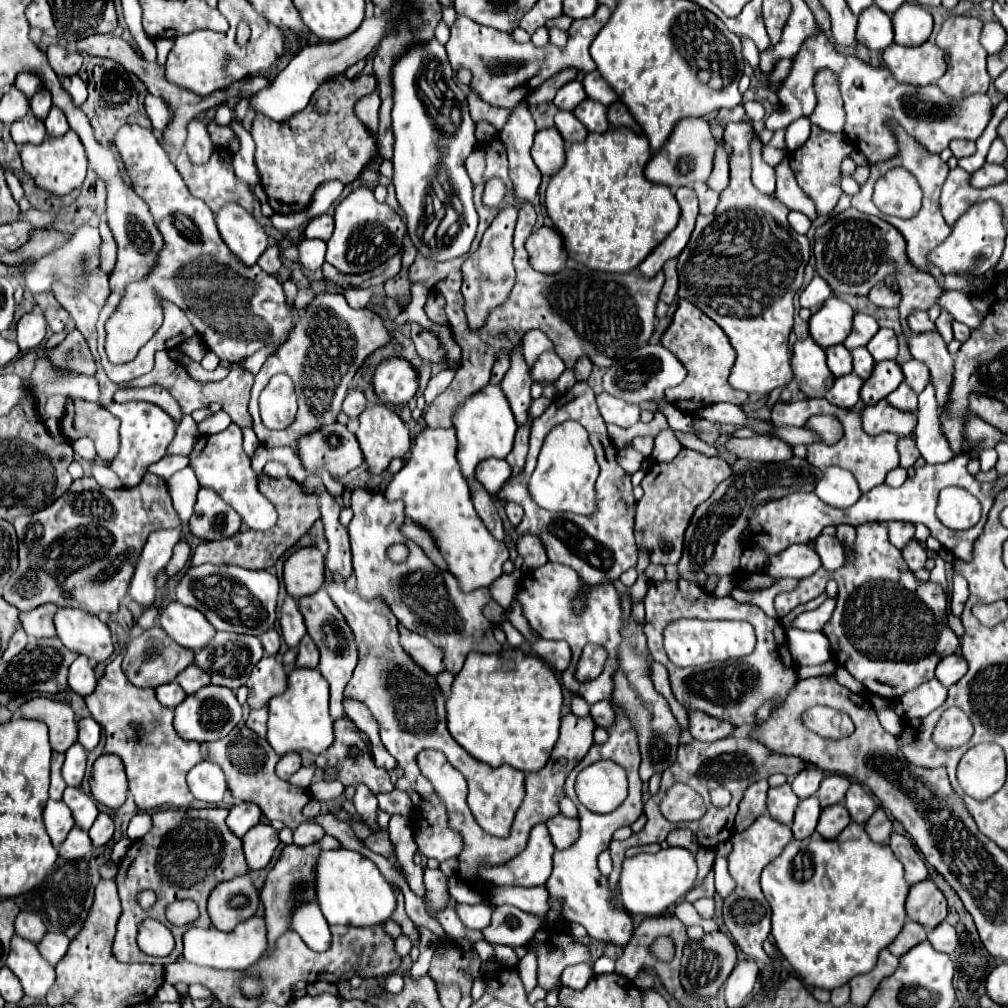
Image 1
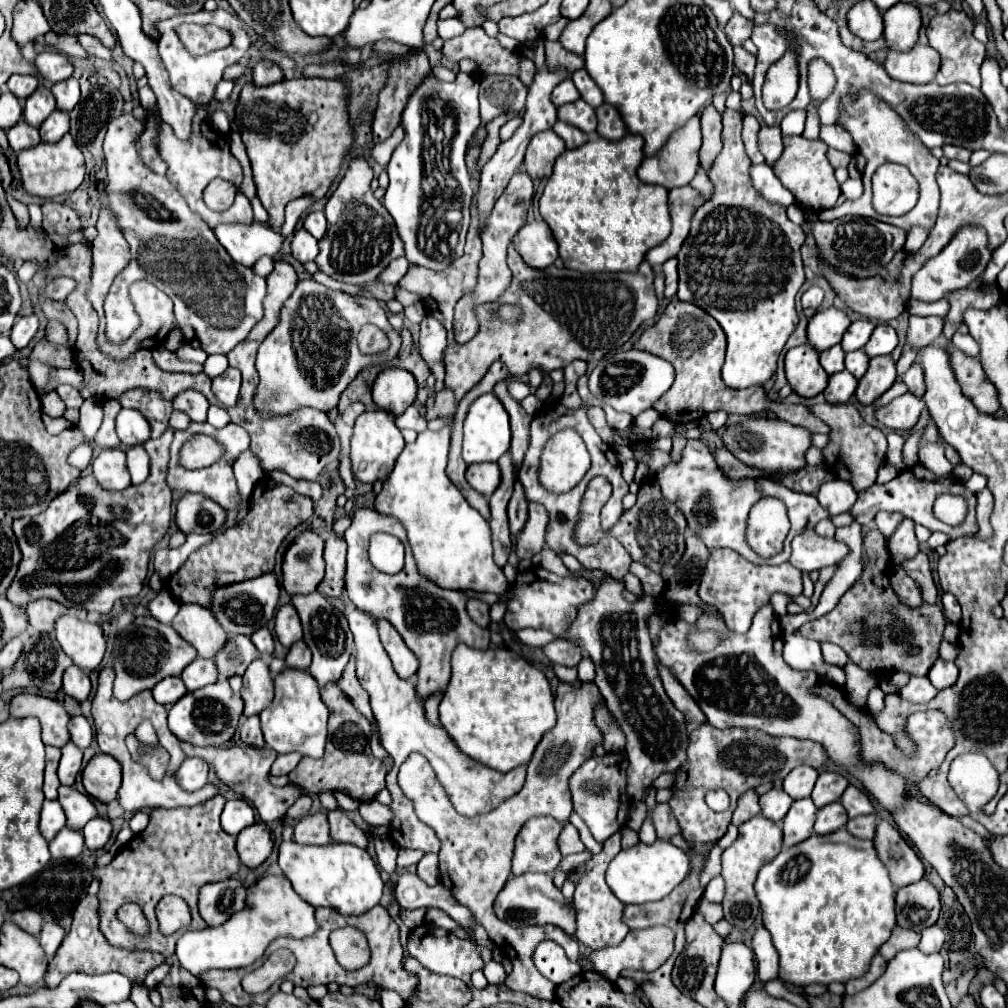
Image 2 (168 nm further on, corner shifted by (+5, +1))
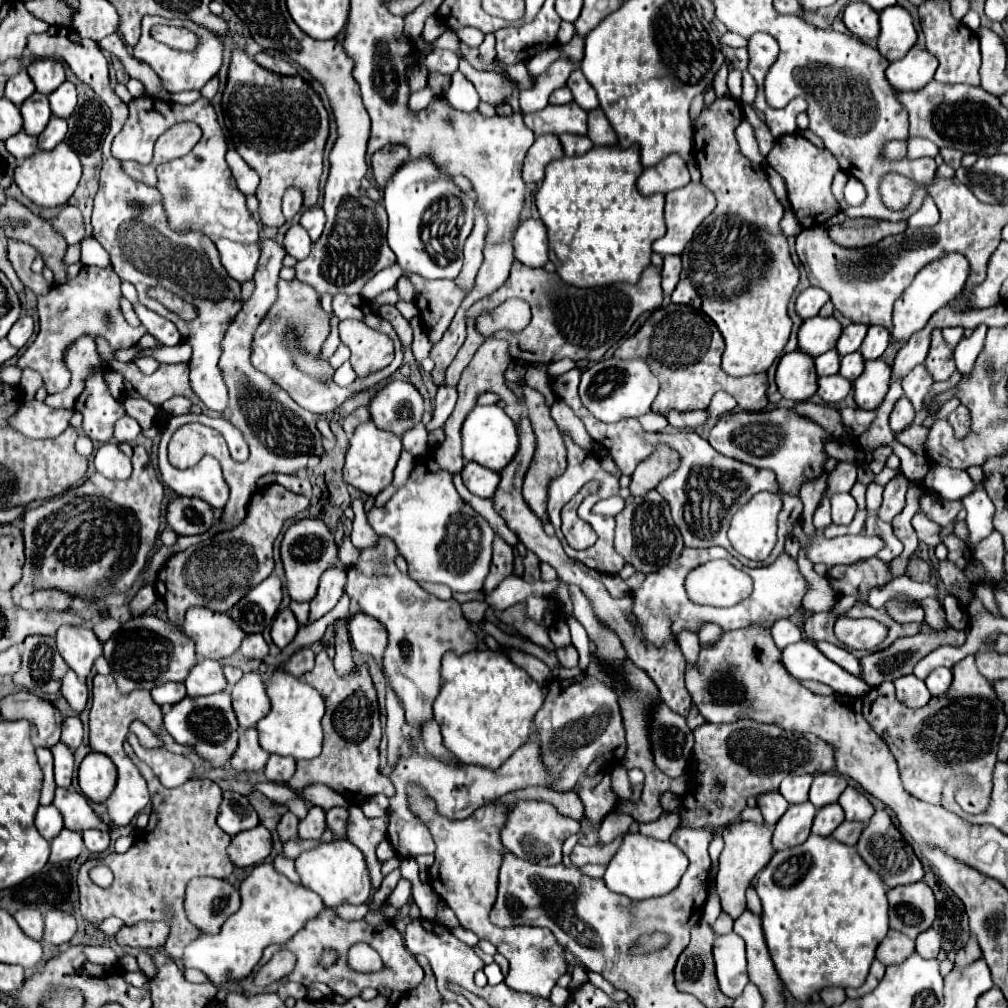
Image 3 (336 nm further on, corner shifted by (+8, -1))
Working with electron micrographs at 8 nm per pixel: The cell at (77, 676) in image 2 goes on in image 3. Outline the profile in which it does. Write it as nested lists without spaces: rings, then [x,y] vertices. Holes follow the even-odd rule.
[[[67,671],[65,677],[61,679],[61,693],[73,711],[81,713],[85,709],[89,691],[87,691],[85,681],[81,681],[77,675],[73,675],[73,671]]]

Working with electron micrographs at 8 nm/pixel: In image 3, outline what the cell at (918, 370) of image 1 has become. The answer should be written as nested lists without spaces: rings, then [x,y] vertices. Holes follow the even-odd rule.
[[[917,365],[915,369],[911,369],[905,377],[903,377],[903,391],[905,397],[909,397],[909,401],[913,403],[913,407],[919,411],[923,407],[923,399],[929,393],[933,385],[933,377],[929,375],[929,371],[925,369],[925,365]]]

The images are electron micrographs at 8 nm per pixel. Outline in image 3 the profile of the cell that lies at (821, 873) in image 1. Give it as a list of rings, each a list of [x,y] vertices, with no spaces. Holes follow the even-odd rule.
[[[809,835],[809,839],[803,845],[791,847],[791,849],[783,849],[777,851],[773,855],[773,859],[767,863],[767,867],[757,875],[755,879],[755,891],[763,903],[763,933],[765,933],[765,941],[769,947],[769,955],[773,959],[775,971],[779,975],[779,979],[785,983],[785,987],[791,991],[791,995],[803,1003],[809,1001],[813,991],[819,991],[823,987],[861,987],[865,983],[865,977],[869,973],[869,967],[875,959],[875,949],[881,943],[881,939],[887,935],[889,931],[889,917],[887,917],[887,895],[885,895],[885,883],[881,881],[881,877],[877,873],[871,871],[871,867],[861,859],[861,855],[857,853],[855,847],[849,847],[845,843],[839,843],[833,837],[817,837],[817,835]]]

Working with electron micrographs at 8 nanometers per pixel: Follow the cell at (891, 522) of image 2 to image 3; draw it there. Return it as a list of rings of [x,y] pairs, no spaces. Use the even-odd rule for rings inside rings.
[[[899,473],[895,479],[891,479],[885,485],[883,491],[883,503],[877,511],[877,517],[885,523],[891,523],[895,515],[899,515],[905,507],[905,493],[907,493],[907,485],[909,481],[903,477],[903,473]]]

